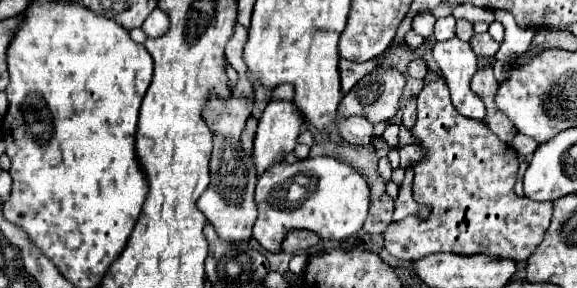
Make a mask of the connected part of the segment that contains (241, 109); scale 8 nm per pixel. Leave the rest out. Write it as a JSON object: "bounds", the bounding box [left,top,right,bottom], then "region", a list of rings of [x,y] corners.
{"bounds":[198,96,256,242],"region":[[[216,96],[208,98],[208,104],[202,110],[202,118],[214,134],[214,150],[210,156],[210,186],[198,198],[198,210],[206,216],[206,220],[216,228],[218,236],[226,242],[250,240],[252,224],[256,220],[256,202],[254,202],[254,188],[256,188],[256,168],[252,154],[246,154],[240,144],[240,134],[244,130],[246,120],[250,118],[254,108],[254,98],[250,96]]]}

